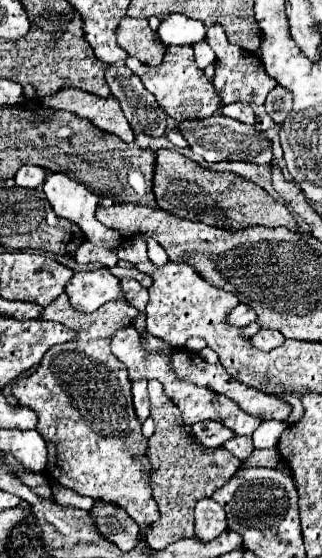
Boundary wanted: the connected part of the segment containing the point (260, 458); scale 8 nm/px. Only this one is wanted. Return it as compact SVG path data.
M269 447L269 449L255 449L253 455L243 463L243 465L257 465L257 467L275 467L277 461L281 459L279 449L277 447Z

